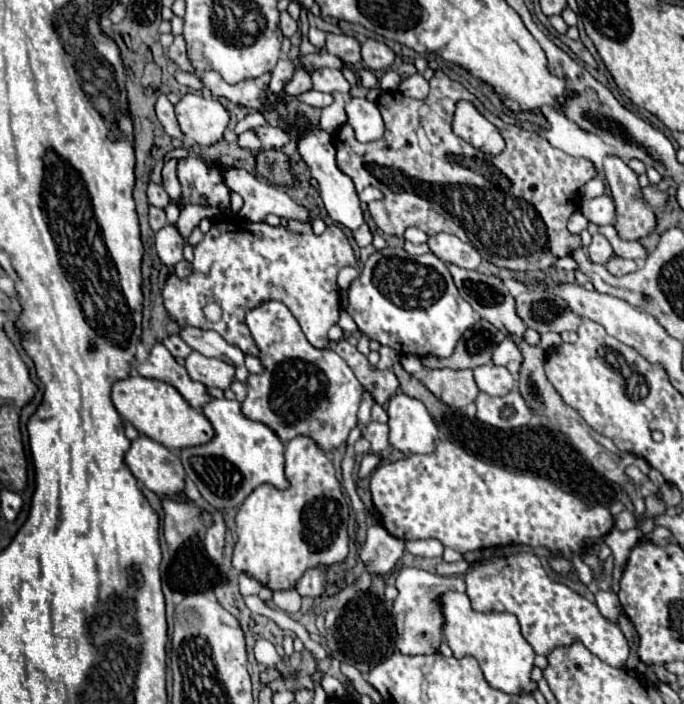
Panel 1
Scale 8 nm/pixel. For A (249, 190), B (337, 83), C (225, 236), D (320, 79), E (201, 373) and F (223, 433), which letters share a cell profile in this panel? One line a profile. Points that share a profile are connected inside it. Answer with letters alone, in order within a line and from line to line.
A
B D
C
E
F

